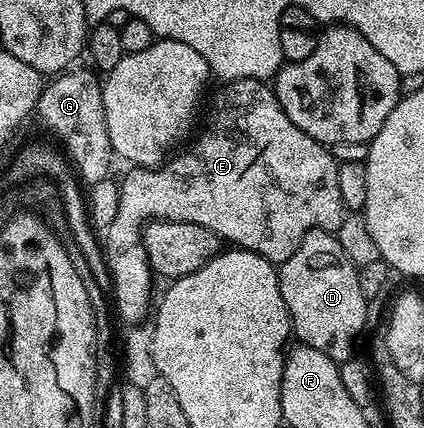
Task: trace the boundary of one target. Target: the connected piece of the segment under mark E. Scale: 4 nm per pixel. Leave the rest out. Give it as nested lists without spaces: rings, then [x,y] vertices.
[[[234,79],[226,82],[222,87],[225,88],[218,93],[217,108],[213,111],[213,131],[207,132],[198,141],[194,151],[189,151],[186,155],[179,156],[178,159],[170,158],[160,167],[133,167],[126,173],[125,180],[120,180],[119,213],[115,213],[115,221],[111,221],[111,225],[104,228],[103,253],[107,262],[107,275],[113,278],[113,303],[117,306],[117,315],[123,322],[131,323],[130,325],[140,324],[145,319],[144,315],[148,311],[150,314],[151,311],[149,294],[153,291],[155,276],[153,270],[149,268],[145,246],[141,244],[141,233],[146,223],[155,219],[166,219],[167,221],[203,225],[203,229],[211,229],[211,233],[218,235],[226,244],[243,251],[253,251],[257,255],[262,255],[268,263],[280,265],[287,261],[287,257],[291,257],[291,253],[295,253],[295,249],[299,249],[299,245],[308,231],[336,232],[337,227],[347,214],[347,209],[343,205],[343,197],[339,197],[339,173],[337,172],[339,164],[334,159],[332,150],[326,144],[315,141],[307,133],[303,133],[303,129],[299,129],[293,124],[291,117],[287,117],[287,113],[283,113],[272,86],[259,79]]]

